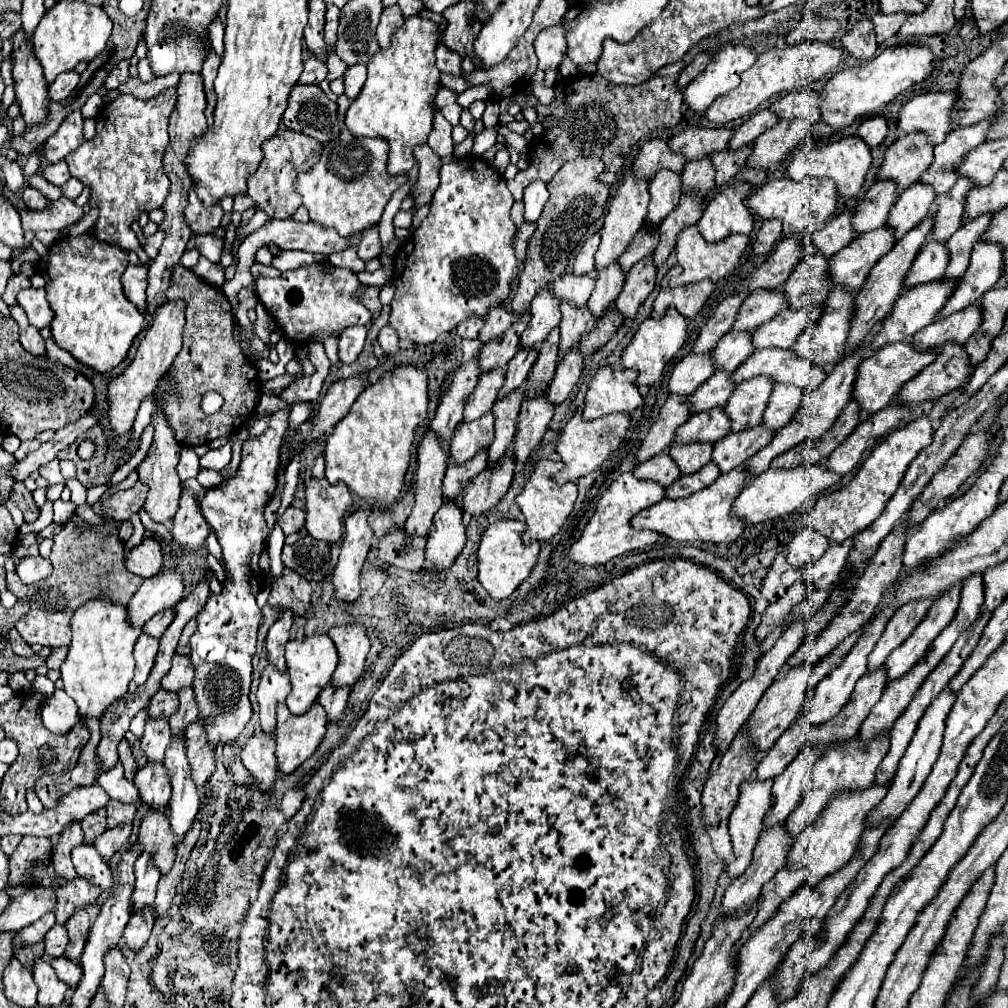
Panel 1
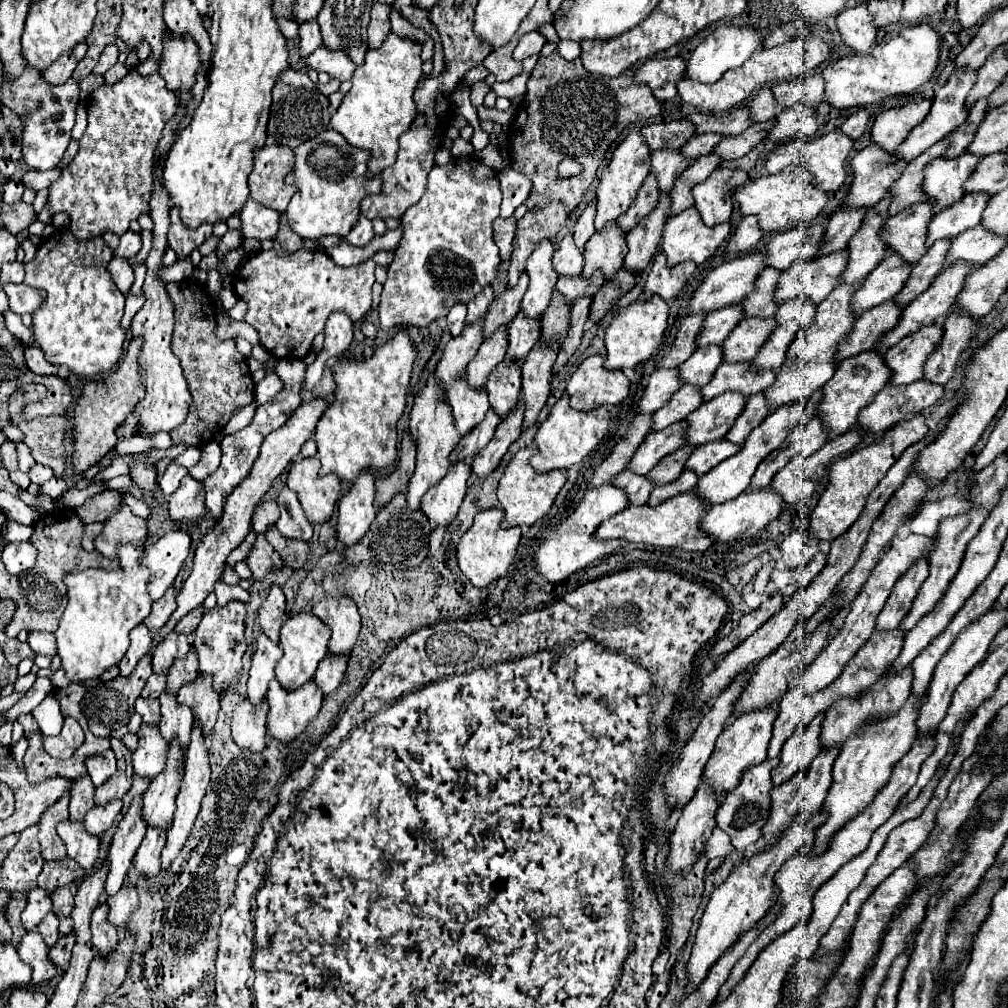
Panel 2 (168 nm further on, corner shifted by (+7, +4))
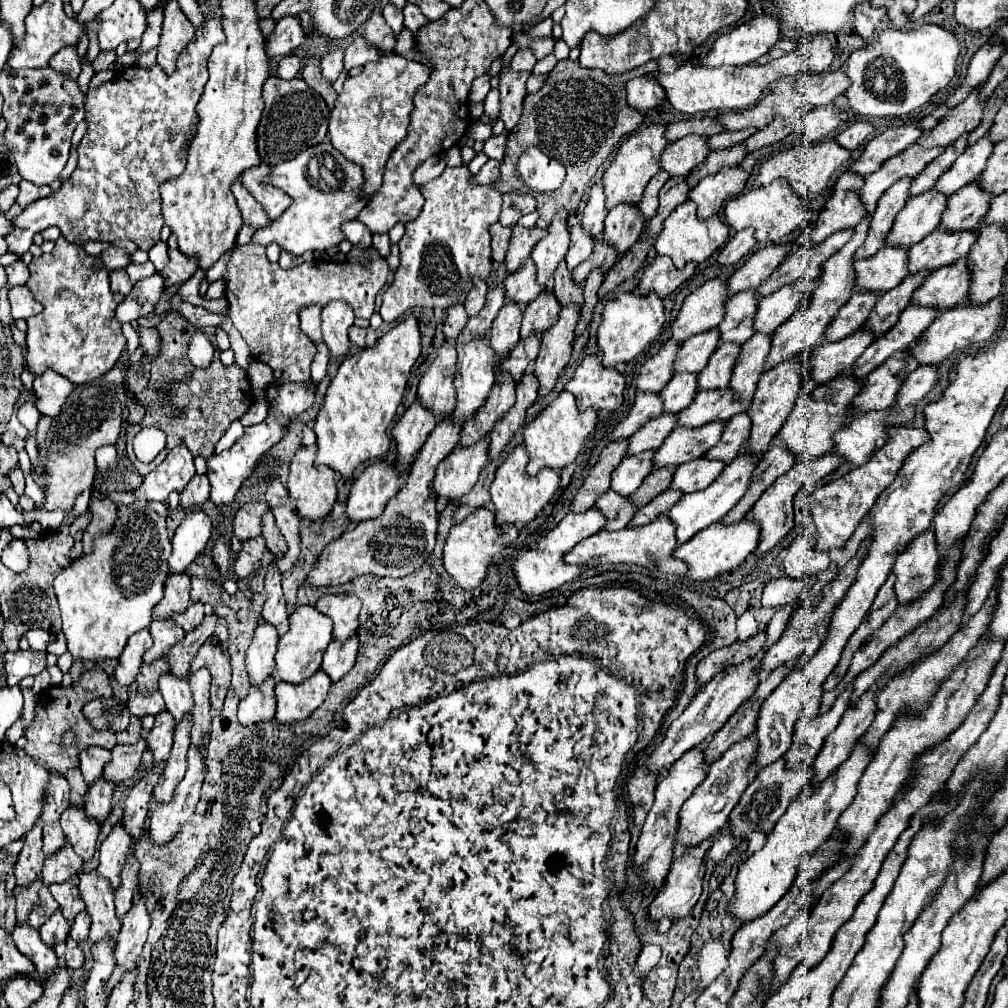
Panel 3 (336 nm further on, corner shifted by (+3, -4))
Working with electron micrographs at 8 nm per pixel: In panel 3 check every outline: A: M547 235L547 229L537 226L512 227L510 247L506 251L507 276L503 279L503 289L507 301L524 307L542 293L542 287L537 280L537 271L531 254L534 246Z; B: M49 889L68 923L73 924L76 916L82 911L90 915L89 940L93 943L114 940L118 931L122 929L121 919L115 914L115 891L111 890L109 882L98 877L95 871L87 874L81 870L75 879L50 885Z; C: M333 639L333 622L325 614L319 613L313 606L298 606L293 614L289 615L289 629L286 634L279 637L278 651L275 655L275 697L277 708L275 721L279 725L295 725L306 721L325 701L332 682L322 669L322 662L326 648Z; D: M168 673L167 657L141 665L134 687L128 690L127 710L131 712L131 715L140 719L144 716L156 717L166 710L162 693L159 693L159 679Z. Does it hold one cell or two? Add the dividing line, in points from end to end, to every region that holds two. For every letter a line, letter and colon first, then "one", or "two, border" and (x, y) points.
A: two, border (530, 259), (518, 269), (508, 274)
B: two, border (76, 877), (80, 894), (85, 910)
C: two, border (321, 669), (296, 684), (276, 679)
D: two, border (135, 687), (142, 695), (148, 695), (156, 689), (158, 690)

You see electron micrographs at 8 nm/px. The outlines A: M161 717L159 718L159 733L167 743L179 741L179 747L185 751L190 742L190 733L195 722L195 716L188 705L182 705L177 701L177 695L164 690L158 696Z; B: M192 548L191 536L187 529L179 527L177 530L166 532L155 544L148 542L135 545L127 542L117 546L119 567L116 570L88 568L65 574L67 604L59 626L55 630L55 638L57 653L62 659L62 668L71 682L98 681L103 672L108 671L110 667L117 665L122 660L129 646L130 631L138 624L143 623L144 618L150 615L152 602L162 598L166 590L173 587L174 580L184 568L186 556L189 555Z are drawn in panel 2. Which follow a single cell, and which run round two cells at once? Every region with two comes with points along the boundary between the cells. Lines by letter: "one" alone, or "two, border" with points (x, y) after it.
A: one
B: two, border (145, 544), (140, 562), (150, 573), (147, 590), (152, 601)

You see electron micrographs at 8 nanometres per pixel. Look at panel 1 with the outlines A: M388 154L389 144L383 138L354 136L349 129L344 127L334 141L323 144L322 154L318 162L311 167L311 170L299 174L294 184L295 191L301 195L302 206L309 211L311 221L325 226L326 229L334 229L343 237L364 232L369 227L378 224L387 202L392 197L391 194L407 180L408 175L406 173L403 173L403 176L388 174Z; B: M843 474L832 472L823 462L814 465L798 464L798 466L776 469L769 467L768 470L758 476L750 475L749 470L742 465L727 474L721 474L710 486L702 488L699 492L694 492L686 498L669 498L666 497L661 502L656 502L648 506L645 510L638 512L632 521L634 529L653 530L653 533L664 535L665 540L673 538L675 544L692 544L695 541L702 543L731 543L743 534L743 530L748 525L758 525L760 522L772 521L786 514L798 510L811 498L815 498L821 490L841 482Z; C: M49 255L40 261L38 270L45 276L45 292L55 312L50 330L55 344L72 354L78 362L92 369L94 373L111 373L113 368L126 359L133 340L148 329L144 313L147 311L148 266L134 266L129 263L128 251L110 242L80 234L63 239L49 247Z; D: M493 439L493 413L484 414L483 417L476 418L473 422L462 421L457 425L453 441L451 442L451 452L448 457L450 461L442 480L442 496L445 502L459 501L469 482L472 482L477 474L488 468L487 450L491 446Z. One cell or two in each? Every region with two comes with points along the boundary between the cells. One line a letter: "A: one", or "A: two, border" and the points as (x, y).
A: one
B: two, border (752, 475), (731, 506), (731, 512), (735, 516), (741, 517), (748, 524)
C: two, border (130, 263), (121, 275), (121, 288), (124, 295), (143, 313)
D: two, border (486, 450), (481, 449), (461, 465), (449, 461)

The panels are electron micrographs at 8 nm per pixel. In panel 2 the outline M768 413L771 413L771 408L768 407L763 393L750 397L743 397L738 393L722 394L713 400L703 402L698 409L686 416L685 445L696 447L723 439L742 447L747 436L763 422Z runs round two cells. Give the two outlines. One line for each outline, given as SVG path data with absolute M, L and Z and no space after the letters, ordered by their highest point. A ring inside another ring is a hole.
M725 393L686 416L684 422L685 445L700 446L714 440L722 440L746 405L747 397L738 393Z
M763 393L747 397L744 409L738 418L736 418L736 422L732 425L732 428L727 431L723 440L728 440L728 442L742 447L747 436L763 422L768 413L771 413L771 408L768 407Z

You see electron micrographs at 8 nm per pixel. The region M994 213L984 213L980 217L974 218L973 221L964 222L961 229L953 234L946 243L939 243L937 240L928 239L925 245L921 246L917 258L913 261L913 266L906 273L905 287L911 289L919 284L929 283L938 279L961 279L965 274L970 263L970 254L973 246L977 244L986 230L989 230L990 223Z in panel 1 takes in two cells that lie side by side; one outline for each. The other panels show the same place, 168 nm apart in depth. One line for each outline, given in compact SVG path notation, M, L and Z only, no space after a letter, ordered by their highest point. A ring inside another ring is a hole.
M984 213L973 221L964 222L961 229L947 240L946 249L949 251L950 261L943 279L961 279L962 274L965 274L973 246L989 230L993 216L994 213Z
M928 239L928 242L921 246L917 258L913 261L913 266L909 268L909 273L906 273L905 287L911 289L919 284L943 279L949 261L950 255L946 249L946 243Z

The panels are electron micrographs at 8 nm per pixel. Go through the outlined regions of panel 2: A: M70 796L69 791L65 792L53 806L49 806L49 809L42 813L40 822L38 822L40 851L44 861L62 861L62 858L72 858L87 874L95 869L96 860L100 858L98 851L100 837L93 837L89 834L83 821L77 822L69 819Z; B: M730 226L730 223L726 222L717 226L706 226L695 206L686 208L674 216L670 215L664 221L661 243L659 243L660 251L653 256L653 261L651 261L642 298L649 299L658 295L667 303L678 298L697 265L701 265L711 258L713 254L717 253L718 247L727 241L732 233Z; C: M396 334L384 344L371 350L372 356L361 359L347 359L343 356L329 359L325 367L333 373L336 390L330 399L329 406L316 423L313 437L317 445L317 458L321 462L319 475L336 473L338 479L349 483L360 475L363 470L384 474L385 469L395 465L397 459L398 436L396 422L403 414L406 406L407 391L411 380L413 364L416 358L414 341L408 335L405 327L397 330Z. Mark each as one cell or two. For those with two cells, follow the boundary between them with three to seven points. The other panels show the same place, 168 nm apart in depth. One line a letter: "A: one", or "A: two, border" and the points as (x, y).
A: two, border (68, 819), (64, 818), (56, 825), (57, 835), (65, 846), (67, 856)
B: two, border (659, 251), (665, 255), (666, 263), (670, 267), (686, 260), (692, 260), (697, 264)
C: one

